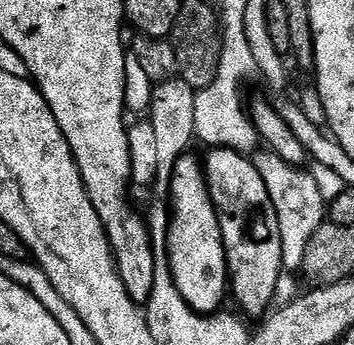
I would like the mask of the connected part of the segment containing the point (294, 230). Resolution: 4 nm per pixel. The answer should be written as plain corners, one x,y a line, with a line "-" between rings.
269,150
255,151
252,159
260,178
264,178
264,186
268,190
270,201
278,211
278,221
282,230
282,267
286,270
301,269
312,238
327,219
327,201
322,200
316,179
309,171
294,168
288,162
284,162
284,158

